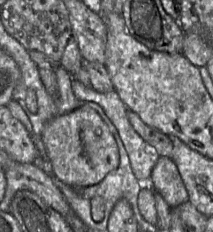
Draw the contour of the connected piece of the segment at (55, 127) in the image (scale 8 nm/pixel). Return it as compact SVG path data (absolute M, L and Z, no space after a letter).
M88 104L52 118L45 124L40 136L54 176L68 186L84 188L96 185L119 166L116 140L98 112Z

